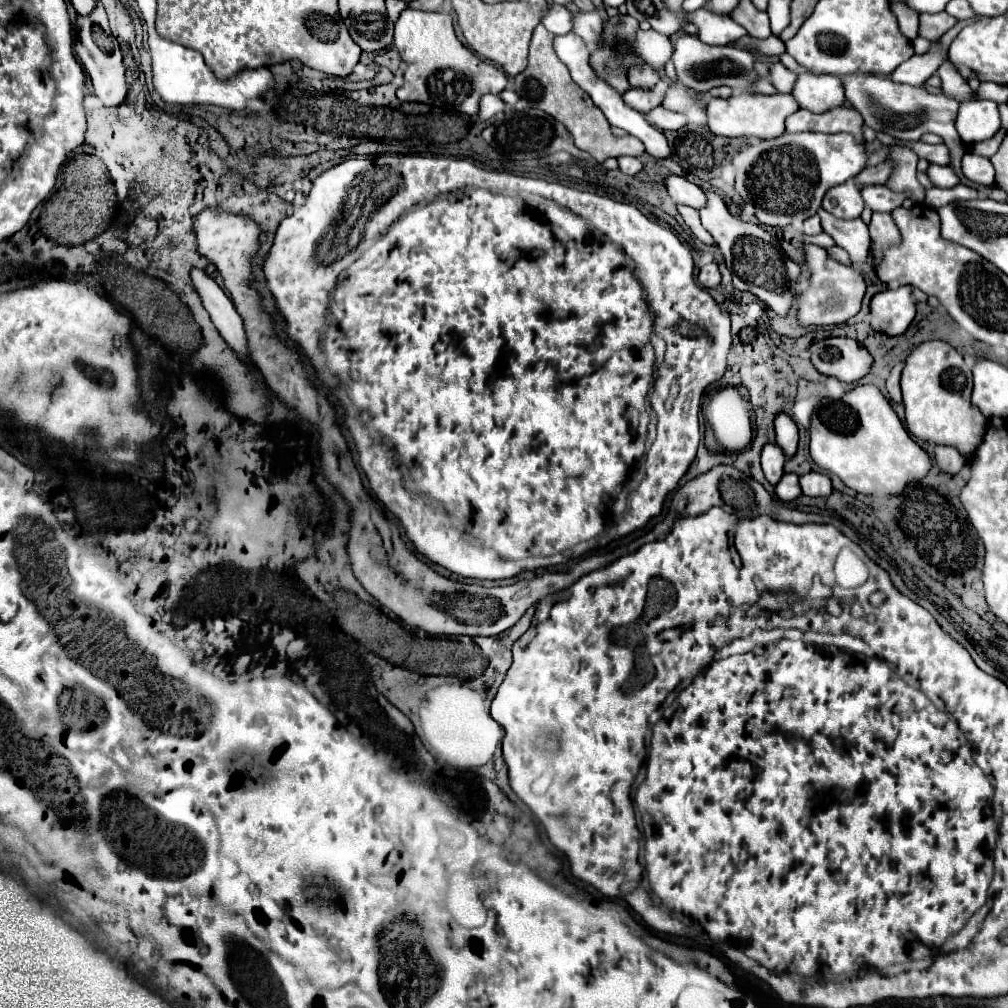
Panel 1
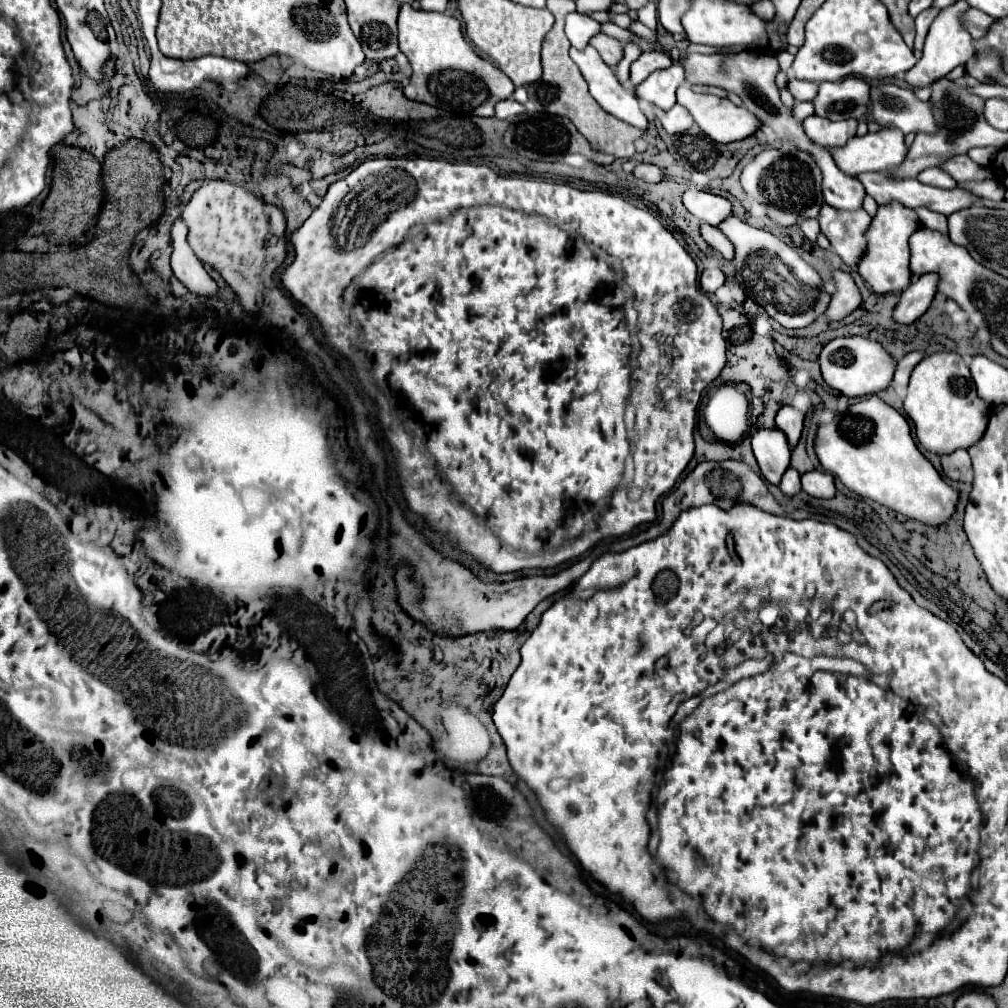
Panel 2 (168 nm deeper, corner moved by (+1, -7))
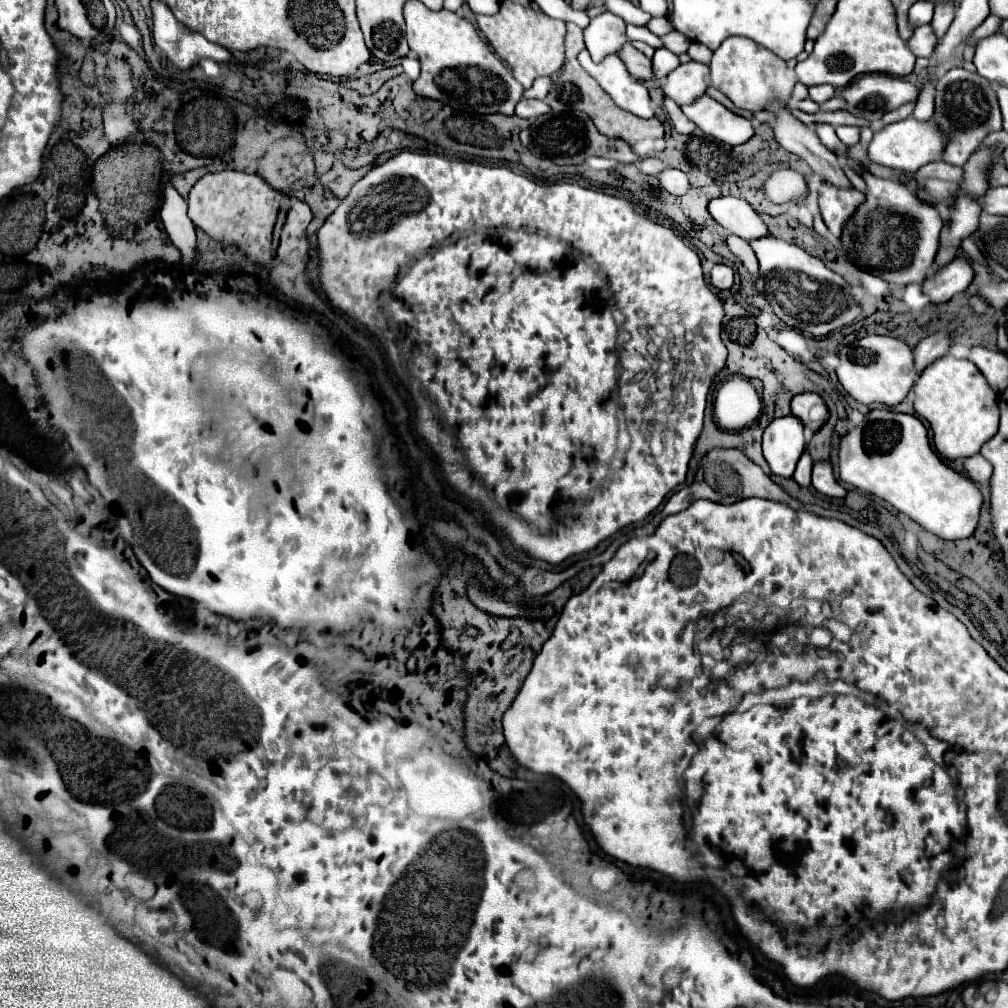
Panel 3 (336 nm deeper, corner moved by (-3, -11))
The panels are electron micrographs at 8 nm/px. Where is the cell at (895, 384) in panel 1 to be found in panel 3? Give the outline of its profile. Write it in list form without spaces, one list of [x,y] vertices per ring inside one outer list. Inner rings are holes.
[[[937,331],[937,333],[921,339],[917,349],[915,349],[915,367],[917,367],[917,371],[923,371],[935,359],[947,355],[949,347],[951,347],[951,335],[947,331]]]

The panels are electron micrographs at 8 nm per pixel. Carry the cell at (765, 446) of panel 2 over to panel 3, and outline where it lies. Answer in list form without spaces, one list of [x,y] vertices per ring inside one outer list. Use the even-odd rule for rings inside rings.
[[[795,415],[773,419],[763,433],[763,455],[771,471],[779,477],[793,477],[797,461],[805,449],[803,423]]]

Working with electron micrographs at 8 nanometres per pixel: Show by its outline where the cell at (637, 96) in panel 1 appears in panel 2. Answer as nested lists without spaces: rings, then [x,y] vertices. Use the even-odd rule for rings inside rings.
[[[671,65],[669,69],[651,73],[641,85],[635,87],[637,99],[643,99],[647,103],[657,105],[659,109],[667,111],[675,105],[675,89],[685,83],[683,67]]]

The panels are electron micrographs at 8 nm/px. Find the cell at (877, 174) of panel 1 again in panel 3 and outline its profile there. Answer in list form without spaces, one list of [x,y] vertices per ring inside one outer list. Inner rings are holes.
[[[955,67],[937,79],[933,119],[939,123],[941,131],[945,135],[949,135],[949,145],[945,149],[943,159],[957,167],[965,165],[969,155],[981,145],[981,141],[989,133],[1003,129],[997,95],[991,87],[991,83],[987,79],[981,79],[981,75],[977,75],[977,71],[967,71],[963,67]]]

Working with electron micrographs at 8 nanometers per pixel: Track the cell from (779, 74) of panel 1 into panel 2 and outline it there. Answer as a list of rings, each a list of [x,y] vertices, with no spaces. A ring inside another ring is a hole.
[[[789,77],[787,91],[793,95],[795,101],[813,101],[813,97],[817,95],[817,83]]]

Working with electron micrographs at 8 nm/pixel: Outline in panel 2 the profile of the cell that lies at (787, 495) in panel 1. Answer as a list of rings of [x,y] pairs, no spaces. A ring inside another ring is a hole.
[[[787,469],[781,483],[779,483],[779,489],[787,495],[787,497],[793,497],[801,491],[801,481],[799,481],[799,473],[795,469]]]

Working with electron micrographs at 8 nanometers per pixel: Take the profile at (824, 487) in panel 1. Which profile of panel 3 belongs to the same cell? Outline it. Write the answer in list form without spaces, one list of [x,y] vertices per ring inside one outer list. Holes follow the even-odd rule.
[[[817,461],[815,467],[813,467],[813,487],[827,495],[827,497],[845,497],[847,491],[841,487],[841,483],[835,479],[835,473],[833,473],[833,465],[831,461]]]

